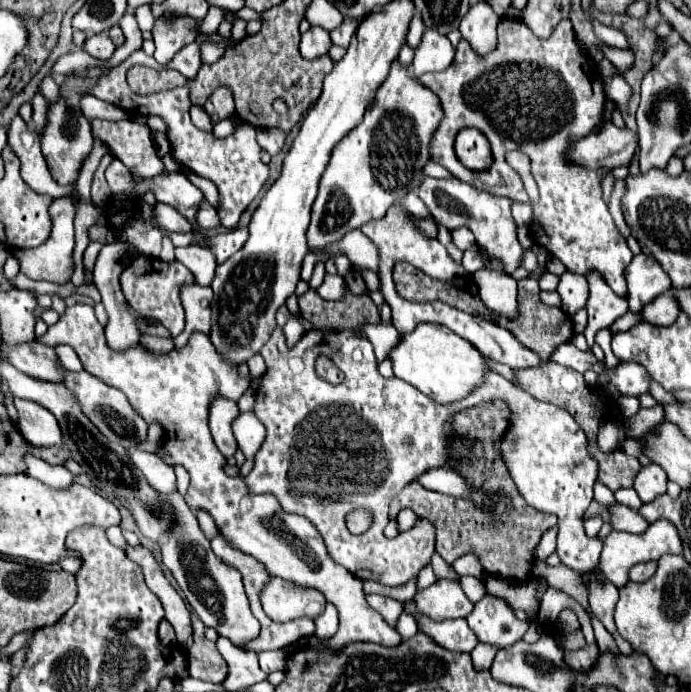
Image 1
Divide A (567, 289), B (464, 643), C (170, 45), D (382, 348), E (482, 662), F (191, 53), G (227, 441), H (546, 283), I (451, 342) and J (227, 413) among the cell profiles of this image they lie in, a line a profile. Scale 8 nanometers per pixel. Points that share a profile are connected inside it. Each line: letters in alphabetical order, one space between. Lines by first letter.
A
B
C
D
E
F
G J
H
I

